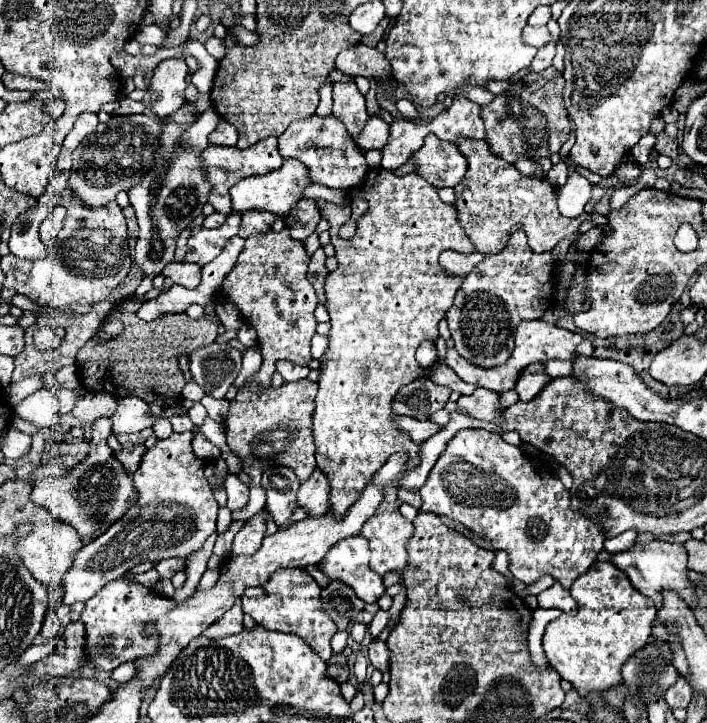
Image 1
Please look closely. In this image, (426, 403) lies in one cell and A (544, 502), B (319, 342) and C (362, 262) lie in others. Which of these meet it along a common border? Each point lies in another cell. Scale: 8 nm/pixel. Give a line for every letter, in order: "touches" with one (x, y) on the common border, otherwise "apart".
A: apart
B: apart
C: touches (399, 389)

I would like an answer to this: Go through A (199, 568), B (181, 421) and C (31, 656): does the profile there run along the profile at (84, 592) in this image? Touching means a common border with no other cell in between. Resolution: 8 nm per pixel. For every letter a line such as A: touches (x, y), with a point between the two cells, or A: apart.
A: touches (202, 546)
B: touches (183, 431)
C: apart

